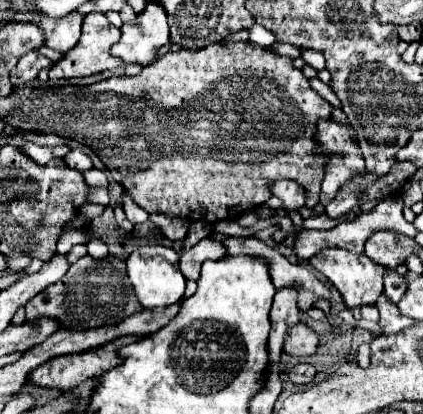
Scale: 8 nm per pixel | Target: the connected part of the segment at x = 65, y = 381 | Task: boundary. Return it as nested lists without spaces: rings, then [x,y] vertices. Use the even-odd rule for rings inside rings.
[[[119,337],[97,349],[89,349],[75,355],[53,357],[47,363],[33,369],[29,375],[29,381],[39,387],[51,387],[51,389],[61,389],[61,391],[73,389],[81,381],[97,377],[105,373],[105,369],[117,367],[119,363],[117,349],[135,339],[137,337]]]

